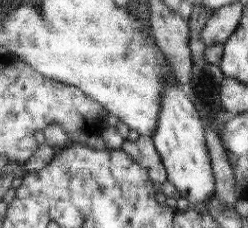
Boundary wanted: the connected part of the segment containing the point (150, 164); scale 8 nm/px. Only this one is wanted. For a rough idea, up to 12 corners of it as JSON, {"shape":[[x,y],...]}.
{"shape":[[154,136],[127,141],[128,150],[159,183],[171,181]]}

